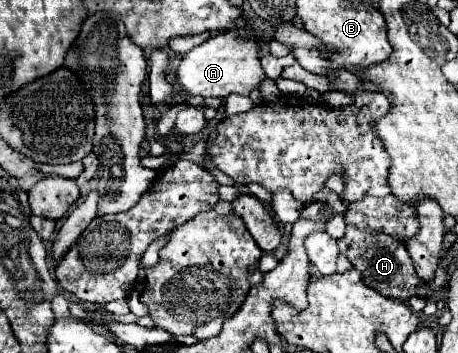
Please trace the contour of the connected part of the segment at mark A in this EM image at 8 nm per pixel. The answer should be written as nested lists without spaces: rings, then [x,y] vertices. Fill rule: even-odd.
[[[243,27],[225,33],[217,33],[199,47],[185,53],[177,67],[177,83],[187,95],[201,97],[221,97],[225,99],[231,93],[249,95],[251,89],[259,87],[265,79],[265,73],[259,65],[259,43],[255,29]]]

